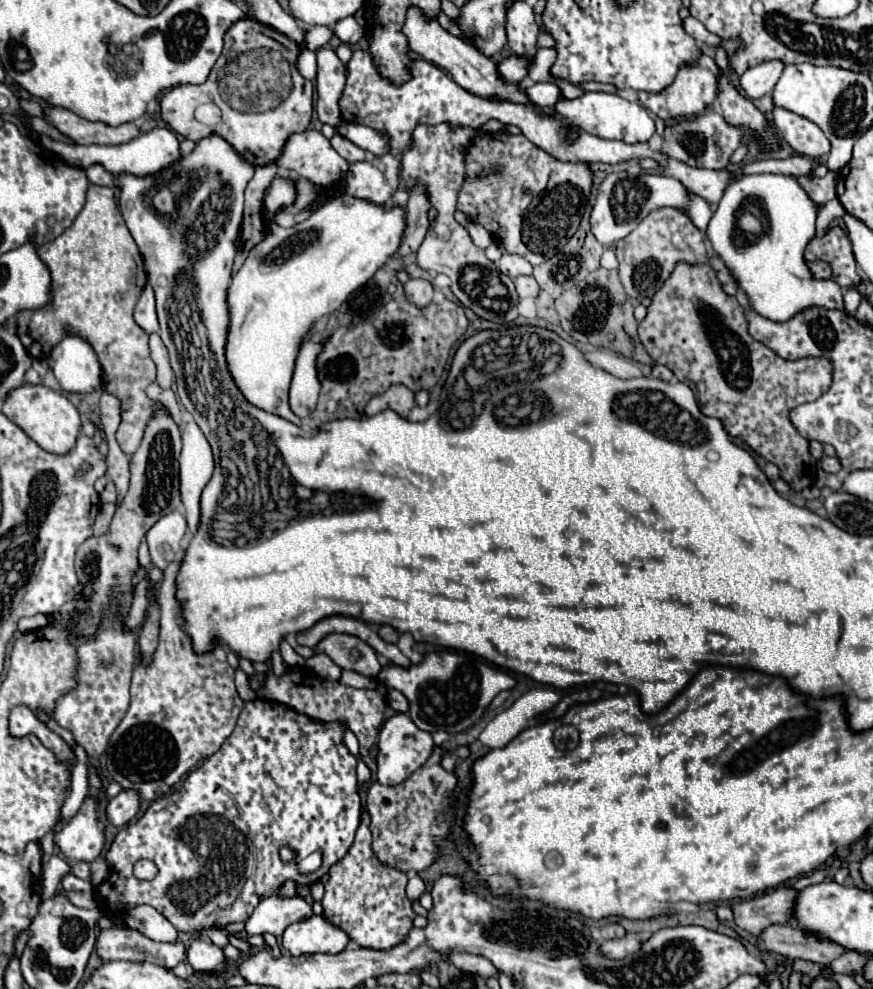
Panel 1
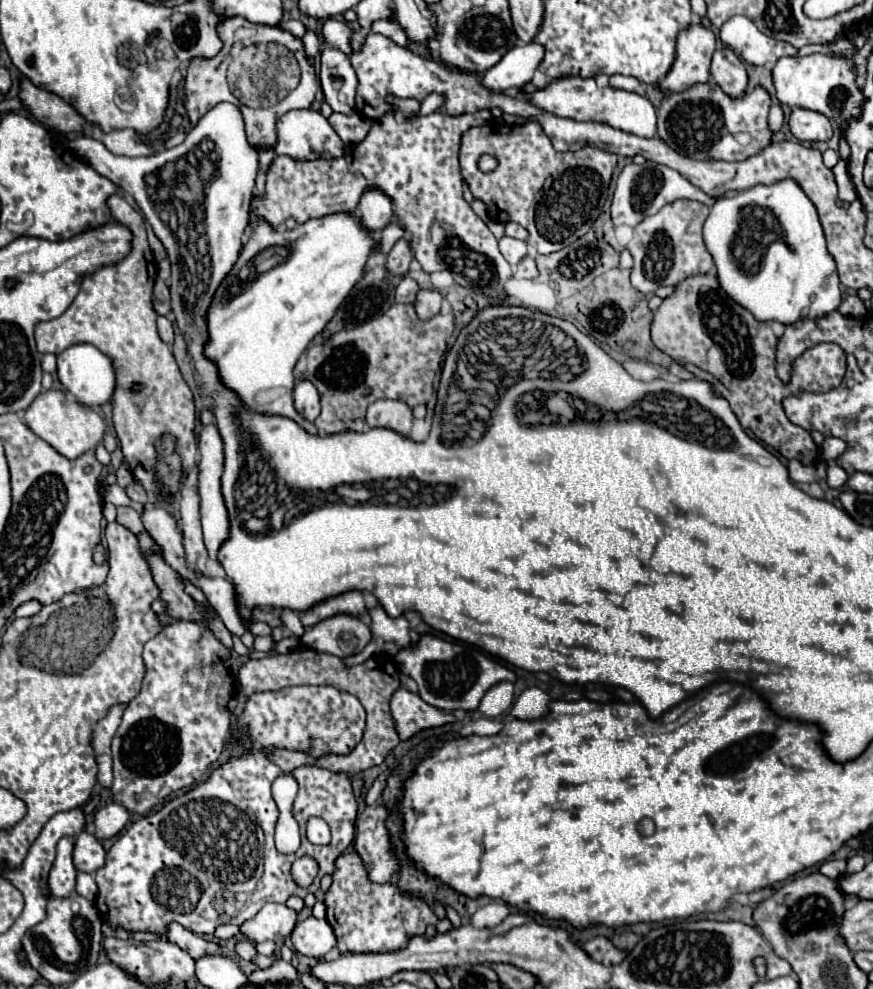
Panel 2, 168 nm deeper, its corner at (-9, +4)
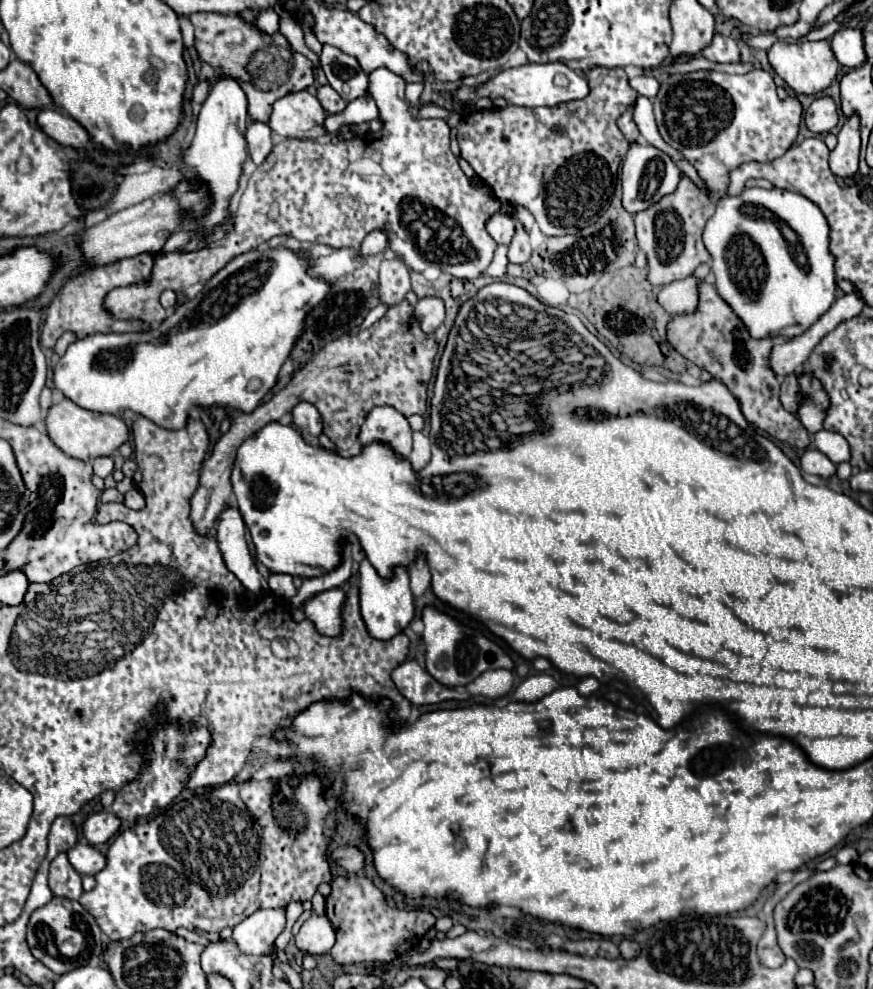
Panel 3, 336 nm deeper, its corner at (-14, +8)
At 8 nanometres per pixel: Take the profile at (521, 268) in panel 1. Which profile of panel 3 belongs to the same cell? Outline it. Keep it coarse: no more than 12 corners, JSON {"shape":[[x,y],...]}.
{"shape":[[494,212],[486,230],[496,242],[510,244],[514,222]]}

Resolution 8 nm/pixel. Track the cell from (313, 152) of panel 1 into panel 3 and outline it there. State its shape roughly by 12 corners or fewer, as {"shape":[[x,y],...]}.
{"shape":[[306,90],[274,102],[268,126],[292,138],[326,136],[324,110]]}

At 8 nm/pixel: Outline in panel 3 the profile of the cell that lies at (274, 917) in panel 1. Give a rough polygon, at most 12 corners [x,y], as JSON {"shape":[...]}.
{"shape":[[284,908],[256,910],[232,928],[244,954],[264,954],[284,930]]}

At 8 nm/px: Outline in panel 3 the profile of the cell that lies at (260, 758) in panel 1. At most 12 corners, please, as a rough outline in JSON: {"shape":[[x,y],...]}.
{"shape":[[322,776],[274,780],[118,834],[80,904],[110,940],[220,932],[330,882]]}

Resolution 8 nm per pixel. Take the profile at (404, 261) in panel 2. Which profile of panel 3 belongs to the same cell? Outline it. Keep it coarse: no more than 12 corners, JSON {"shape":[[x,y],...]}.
{"shape":[[400,258],[382,260],[380,302],[392,308],[410,292]]}

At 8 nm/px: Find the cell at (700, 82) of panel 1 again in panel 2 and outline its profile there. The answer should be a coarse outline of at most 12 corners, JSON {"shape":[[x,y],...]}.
{"shape":[[713,30],[679,32],[677,60],[659,80],[665,94],[711,78]]}

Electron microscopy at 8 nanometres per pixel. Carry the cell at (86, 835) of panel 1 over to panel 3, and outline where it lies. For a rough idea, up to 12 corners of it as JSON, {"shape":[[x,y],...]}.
{"shape":[[78,842],[68,862],[80,876],[94,876],[106,858],[94,846]]}

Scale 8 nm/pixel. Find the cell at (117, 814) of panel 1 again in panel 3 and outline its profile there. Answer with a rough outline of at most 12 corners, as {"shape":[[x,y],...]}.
{"shape":[[112,812],[84,820],[80,832],[90,846],[104,844],[120,828]]}

